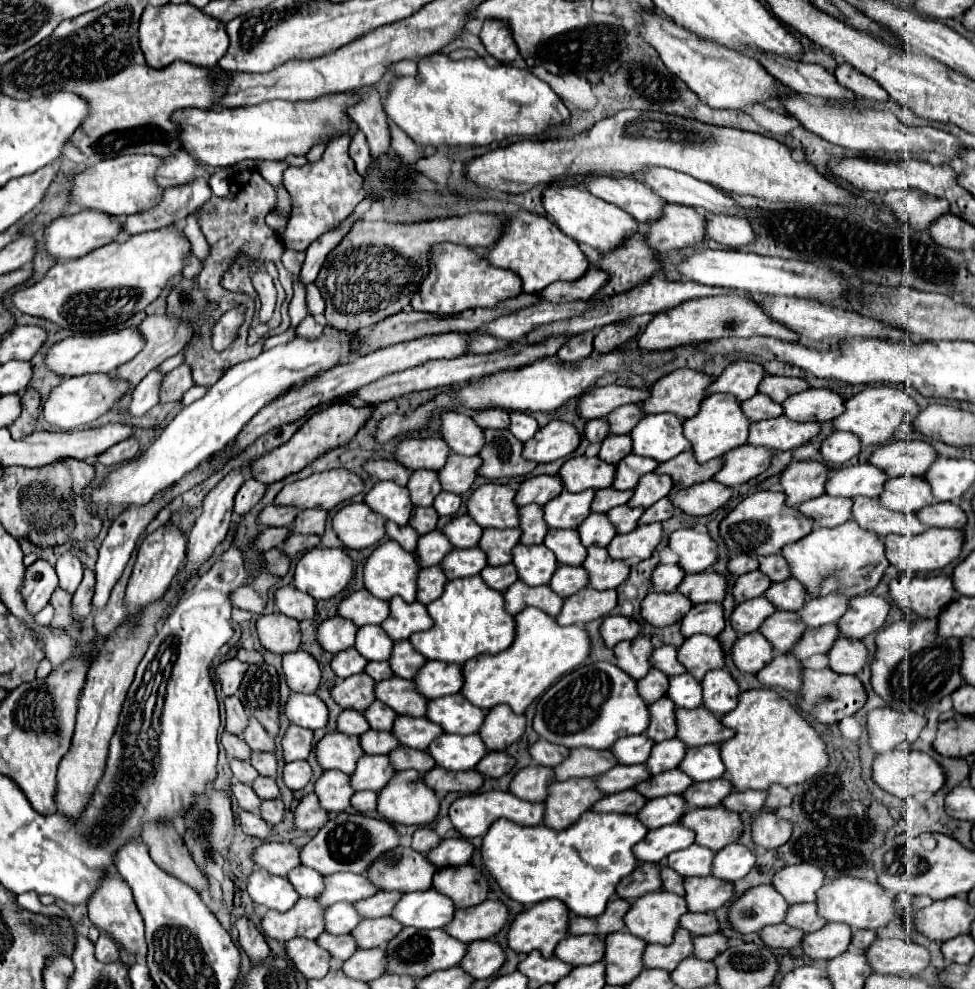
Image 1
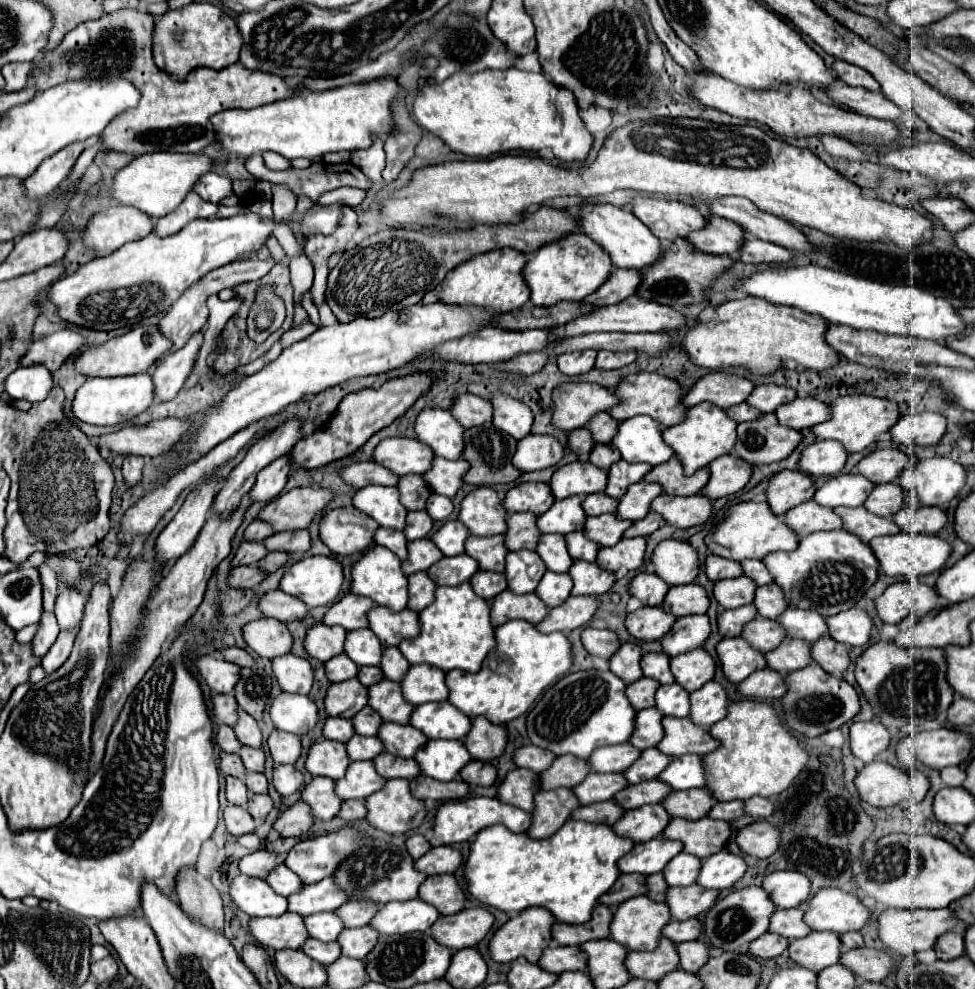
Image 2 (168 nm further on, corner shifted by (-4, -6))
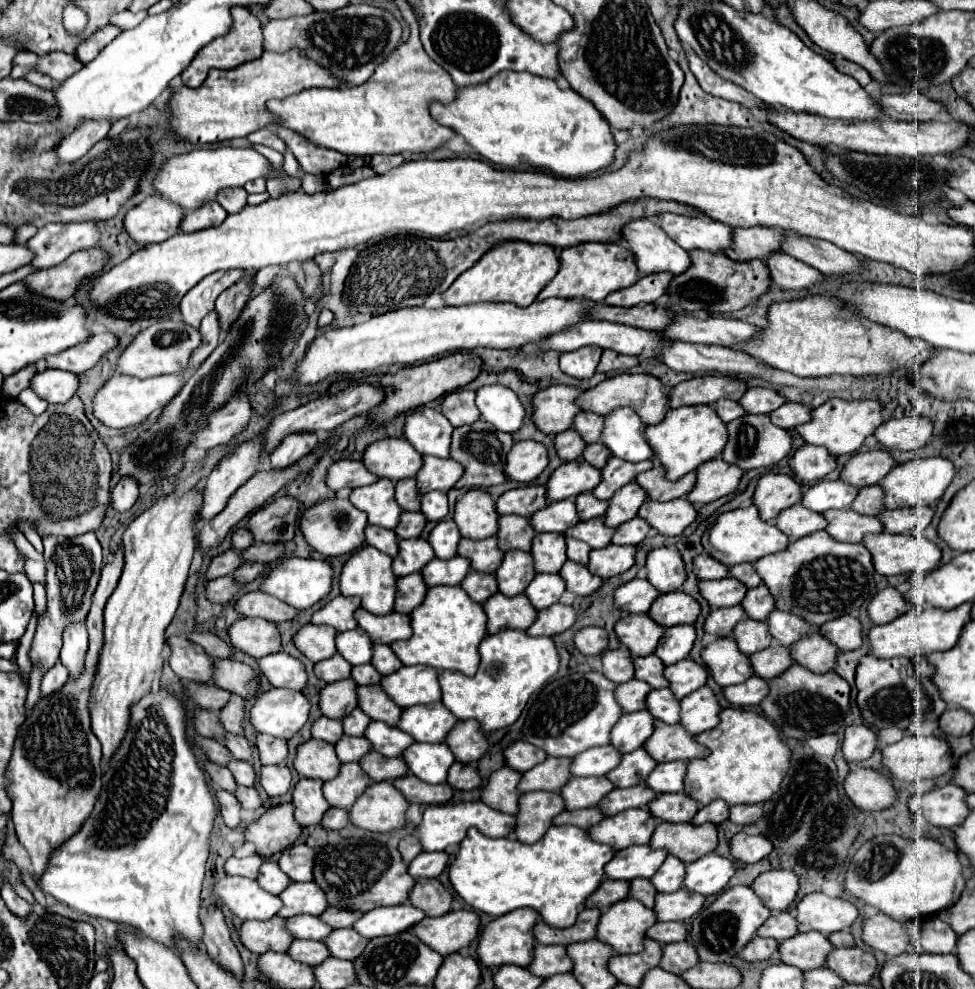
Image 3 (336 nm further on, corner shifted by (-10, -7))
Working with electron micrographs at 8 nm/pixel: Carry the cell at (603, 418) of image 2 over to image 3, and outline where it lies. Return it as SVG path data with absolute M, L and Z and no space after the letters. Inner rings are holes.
M580 411L580 415L576 415L576 419L574 419L574 429L582 435L582 439L586 443L600 441L602 425L604 425L604 417L600 417L596 413L588 413L588 411Z

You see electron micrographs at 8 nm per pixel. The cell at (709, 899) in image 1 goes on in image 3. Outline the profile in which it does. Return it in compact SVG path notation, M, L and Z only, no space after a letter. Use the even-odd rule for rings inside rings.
M684 889L674 893L658 893L654 911L658 915L658 921L688 921L702 911L704 901L704 895L696 895L694 891Z

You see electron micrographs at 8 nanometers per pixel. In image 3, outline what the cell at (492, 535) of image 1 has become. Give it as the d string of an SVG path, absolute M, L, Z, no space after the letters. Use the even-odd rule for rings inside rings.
M488 537L482 541L462 539L458 545L458 555L470 559L472 569L480 573L494 573L496 567L500 567L500 559L504 559L504 553L498 549L496 537Z

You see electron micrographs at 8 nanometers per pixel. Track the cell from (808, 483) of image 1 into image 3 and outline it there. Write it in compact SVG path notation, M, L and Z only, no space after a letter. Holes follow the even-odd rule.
M768 473L758 481L754 505L760 509L760 517L772 523L780 511L800 503L802 493L802 485L794 477L782 473Z

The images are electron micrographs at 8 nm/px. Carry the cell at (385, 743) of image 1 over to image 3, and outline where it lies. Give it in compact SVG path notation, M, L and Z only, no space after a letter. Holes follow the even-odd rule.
M344 735L338 743L336 743L336 755L342 763L350 763L350 761L358 761L362 759L368 751L370 751L370 743L364 737L350 737Z

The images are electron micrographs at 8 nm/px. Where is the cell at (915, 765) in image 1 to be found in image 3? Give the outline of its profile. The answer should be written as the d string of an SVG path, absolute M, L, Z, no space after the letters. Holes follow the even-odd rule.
M876 769L850 771L844 789L850 801L864 811L882 811L898 801L892 779Z

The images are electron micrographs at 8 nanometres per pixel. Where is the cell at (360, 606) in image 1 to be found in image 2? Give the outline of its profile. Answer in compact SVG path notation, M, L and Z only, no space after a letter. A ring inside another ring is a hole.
M346 594L342 600L334 602L322 618L322 624L342 626L344 630L366 628L366 610L372 608L372 600L366 596Z

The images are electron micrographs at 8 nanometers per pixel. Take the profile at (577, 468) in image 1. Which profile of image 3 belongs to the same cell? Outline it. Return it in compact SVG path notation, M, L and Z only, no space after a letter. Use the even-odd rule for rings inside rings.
M568 461L562 463L546 483L546 495L550 501L562 501L566 497L576 497L580 493L592 491L600 483L600 469L590 463Z

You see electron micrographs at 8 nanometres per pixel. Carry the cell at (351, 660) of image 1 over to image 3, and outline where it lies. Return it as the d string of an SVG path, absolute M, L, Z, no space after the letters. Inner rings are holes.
M334 655L330 659L324 659L320 663L316 663L314 667L316 677L320 677L326 683L334 683L334 681L342 681L348 679L352 673L352 665L342 657L342 655Z

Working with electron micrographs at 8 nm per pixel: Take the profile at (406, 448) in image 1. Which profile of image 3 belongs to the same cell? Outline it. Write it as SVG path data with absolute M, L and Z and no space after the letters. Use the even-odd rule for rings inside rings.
M388 437L372 443L364 451L362 461L366 469L378 477L400 481L404 477L416 477L416 471L420 471L422 455L406 439Z

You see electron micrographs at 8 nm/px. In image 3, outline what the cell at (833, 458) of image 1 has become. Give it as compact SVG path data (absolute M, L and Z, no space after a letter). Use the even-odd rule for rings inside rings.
M804 445L792 455L790 465L800 481L820 481L836 469L836 457L824 447Z

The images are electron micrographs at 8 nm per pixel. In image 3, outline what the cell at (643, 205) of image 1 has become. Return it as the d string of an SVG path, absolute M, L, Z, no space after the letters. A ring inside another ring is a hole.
M660 213L656 223L666 231L666 235L676 241L682 249L706 249L720 253L730 245L732 227L714 221L706 215L674 215Z

